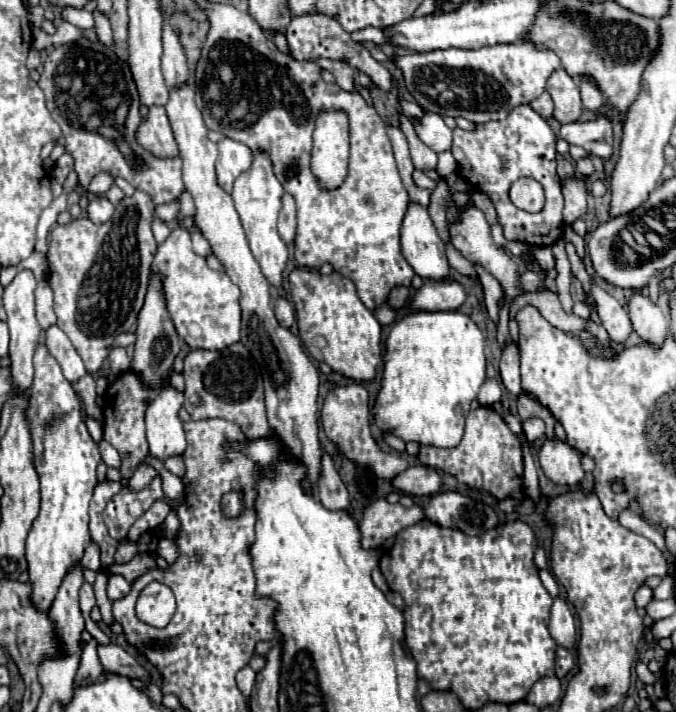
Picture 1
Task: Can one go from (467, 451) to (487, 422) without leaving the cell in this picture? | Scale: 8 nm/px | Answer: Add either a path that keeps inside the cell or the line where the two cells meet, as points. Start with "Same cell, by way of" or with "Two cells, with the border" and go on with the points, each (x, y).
Same cell, by way of (480, 445)

